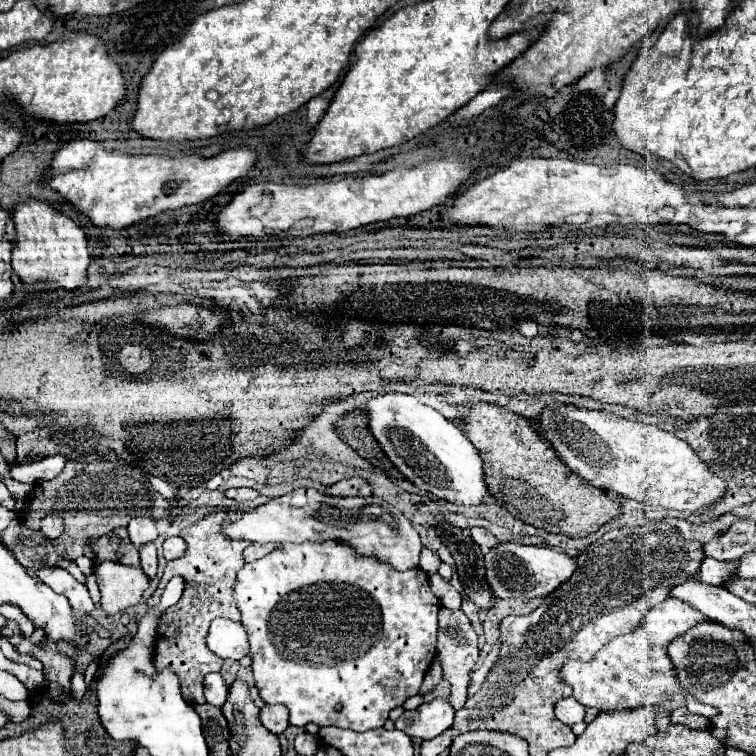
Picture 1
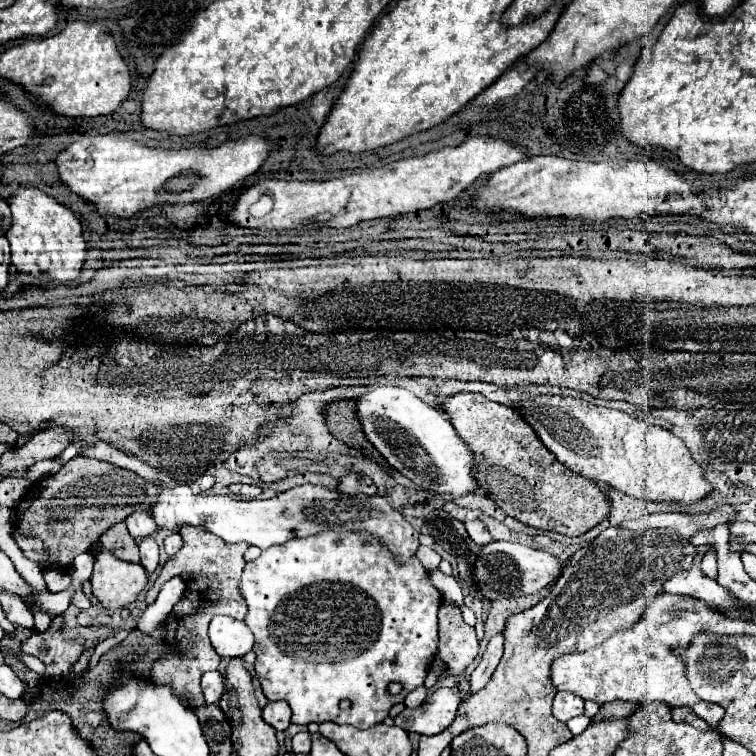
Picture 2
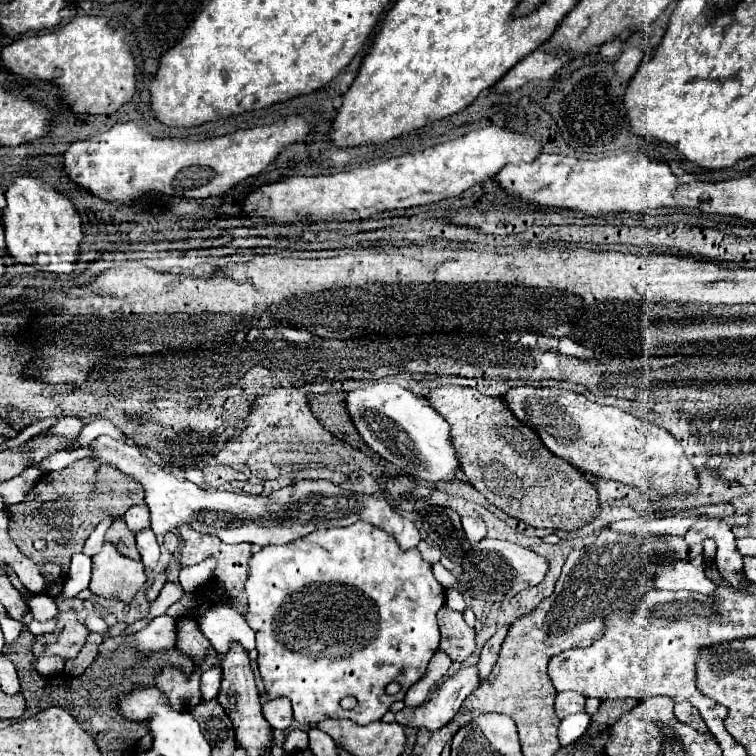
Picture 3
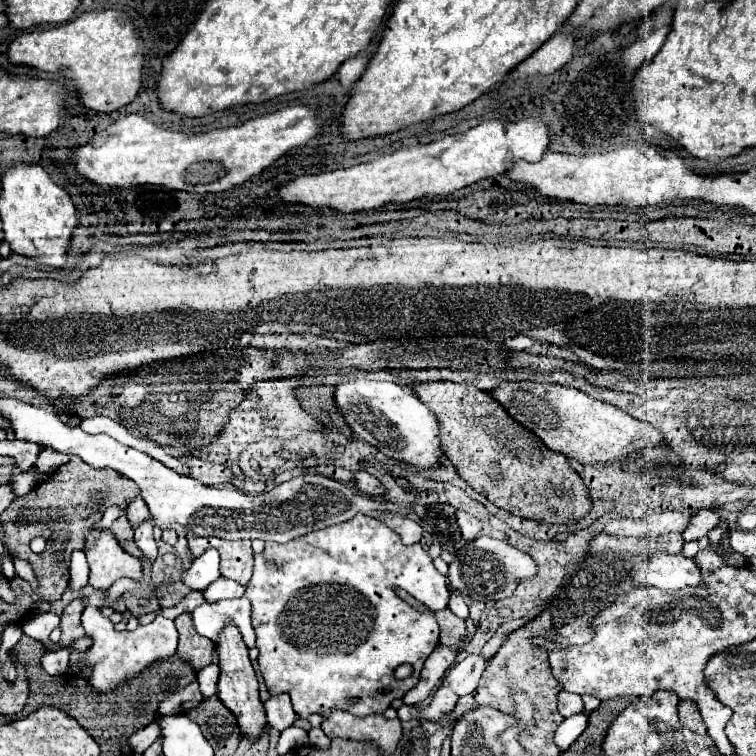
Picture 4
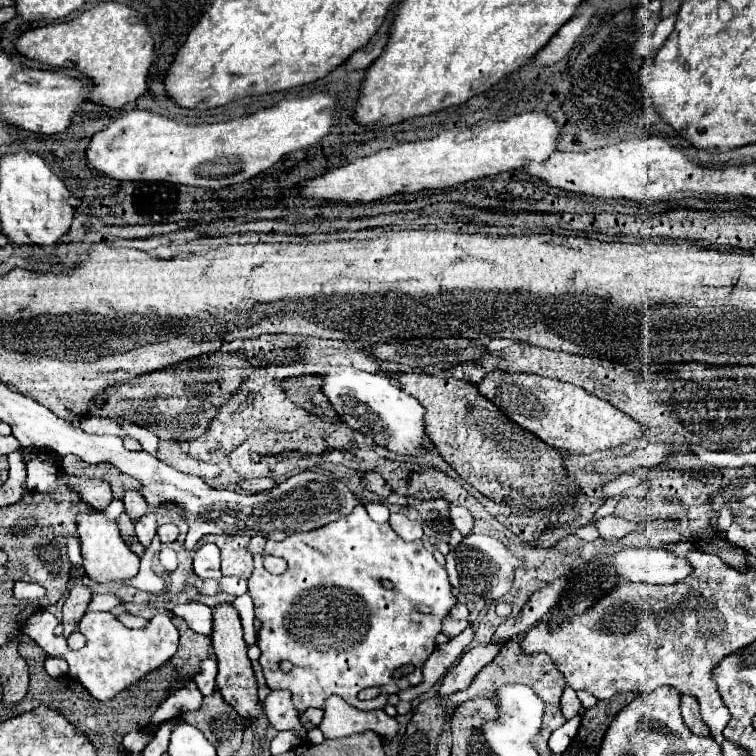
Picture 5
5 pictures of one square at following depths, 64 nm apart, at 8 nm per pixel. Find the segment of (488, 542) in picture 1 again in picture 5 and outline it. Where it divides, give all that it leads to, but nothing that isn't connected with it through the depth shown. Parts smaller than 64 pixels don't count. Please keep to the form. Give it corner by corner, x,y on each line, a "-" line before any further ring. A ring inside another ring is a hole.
450,504
450,522
452,522
454,528
458,528
466,536
472,530
474,518
472,518
472,514
466,508
456,506
456,504

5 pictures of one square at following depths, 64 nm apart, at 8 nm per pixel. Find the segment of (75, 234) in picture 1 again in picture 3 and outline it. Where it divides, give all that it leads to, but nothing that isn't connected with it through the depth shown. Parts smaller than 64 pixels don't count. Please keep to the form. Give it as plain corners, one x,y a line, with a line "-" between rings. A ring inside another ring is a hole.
36,174
16,176
6,190
6,208
2,212
6,246
16,262
22,264
50,264
50,262
76,262
82,228
74,204
46,184

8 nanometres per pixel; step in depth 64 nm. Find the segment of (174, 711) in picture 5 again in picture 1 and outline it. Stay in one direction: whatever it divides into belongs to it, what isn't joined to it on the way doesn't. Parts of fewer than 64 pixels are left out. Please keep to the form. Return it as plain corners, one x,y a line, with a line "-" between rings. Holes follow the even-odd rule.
210,514
186,528
180,530
180,536
186,542
186,554
182,558
176,558
166,564
164,576
156,588
156,592
146,600
148,606
156,606
160,600
160,594
170,578
182,576
186,580
186,590
178,604
168,608
168,612
162,614
158,622
158,638
156,638
156,656
154,666
156,670
172,670
182,686
184,700
192,706
204,704
204,692
202,692
202,680
208,672
218,672
222,666
220,656
216,656
206,646
208,626
214,618
224,616
230,620
240,620
240,610
236,608
234,600
234,580
238,570
244,566
242,552
248,546
244,540
228,540
220,532
220,522
224,520
224,514

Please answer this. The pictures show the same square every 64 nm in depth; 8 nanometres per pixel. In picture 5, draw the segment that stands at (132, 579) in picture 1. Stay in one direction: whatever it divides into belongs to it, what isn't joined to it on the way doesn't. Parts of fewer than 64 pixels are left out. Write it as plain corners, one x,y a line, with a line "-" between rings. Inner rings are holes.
92,510
92,512
78,514
78,536
80,536
80,544
82,544
84,570
92,580
102,584
108,580
128,580
138,574
140,558
122,540
122,534
118,530
118,522
108,520
104,510

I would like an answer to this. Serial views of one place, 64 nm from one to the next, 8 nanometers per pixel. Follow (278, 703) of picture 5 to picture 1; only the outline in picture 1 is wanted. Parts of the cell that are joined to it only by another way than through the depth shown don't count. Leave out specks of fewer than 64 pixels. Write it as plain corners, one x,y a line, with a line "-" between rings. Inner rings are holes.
282,704
264,706
260,710
260,722
274,734
282,734
288,728
288,708

